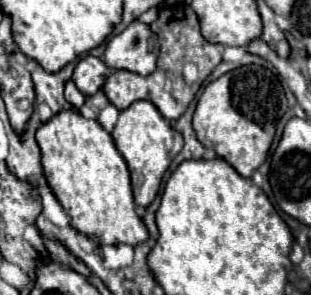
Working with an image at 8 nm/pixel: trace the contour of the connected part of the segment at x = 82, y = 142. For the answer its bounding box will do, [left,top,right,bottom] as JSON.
[36,110,148,246]

